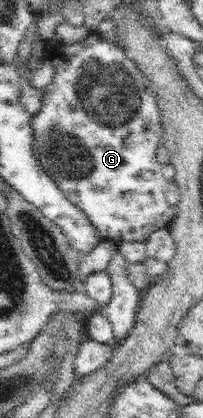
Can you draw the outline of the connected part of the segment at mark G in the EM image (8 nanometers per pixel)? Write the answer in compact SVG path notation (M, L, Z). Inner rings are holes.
M95 31L83 40L71 45L61 44L57 40L49 39L44 43L44 55L54 65L54 83L45 88L41 109L32 117L33 153L39 160L42 168L54 178L60 190L74 205L79 206L85 212L88 221L97 229L97 234L103 239L112 239L118 243L125 241L142 241L157 229L168 228L176 217L176 206L172 206L165 195L166 180L161 176L161 165L157 161L156 151L161 145L163 126L161 123L160 109L156 103L156 96L150 91L145 73L131 61L129 55L120 46L99 36Z

